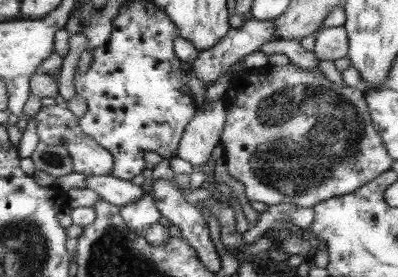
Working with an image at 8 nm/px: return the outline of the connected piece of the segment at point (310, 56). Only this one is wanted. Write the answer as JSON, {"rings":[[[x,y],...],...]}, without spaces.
{"rings":[[[274,40],[270,41],[262,47],[260,47],[260,52],[268,55],[273,54],[285,54],[290,63],[299,66],[306,70],[306,72],[318,72],[322,74],[319,70],[318,63],[320,60],[315,56],[314,52],[307,52],[301,46],[301,40]]]}

